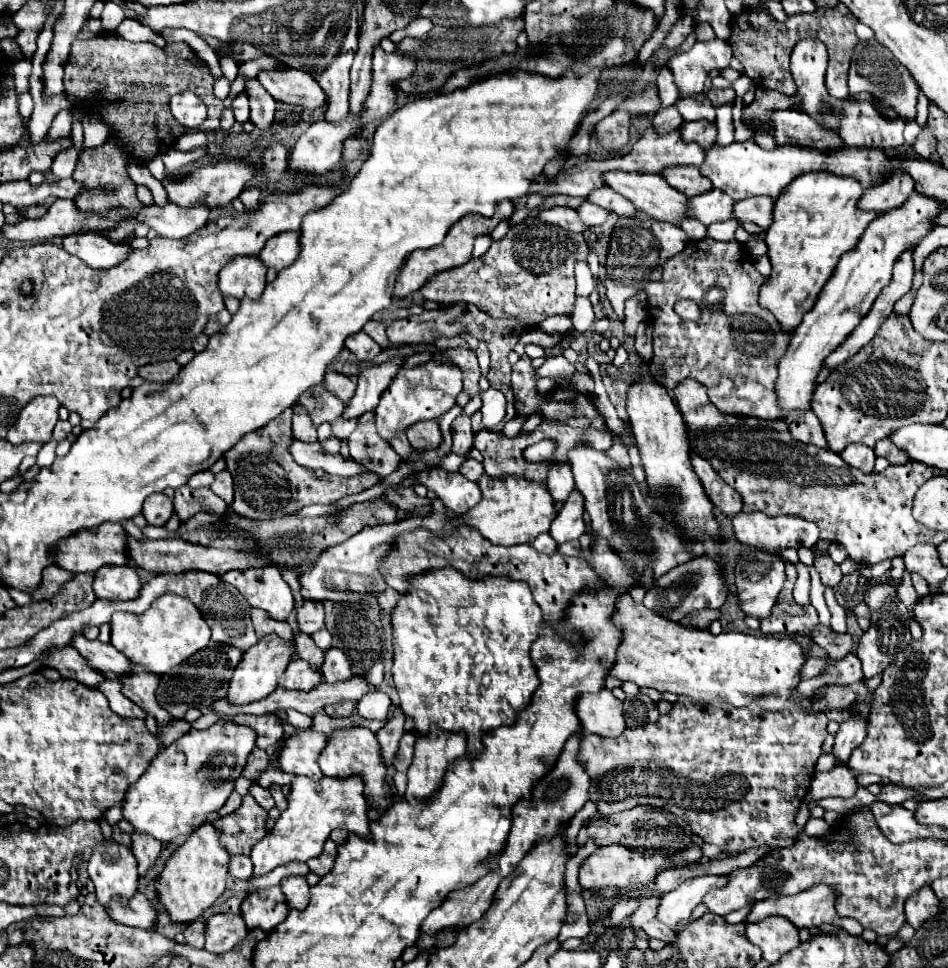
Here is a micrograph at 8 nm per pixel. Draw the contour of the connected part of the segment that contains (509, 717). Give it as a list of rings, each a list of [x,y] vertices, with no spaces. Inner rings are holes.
[[[440,568],[440,570],[430,570],[424,572],[422,576],[412,578],[412,588],[406,590],[398,604],[392,608],[392,636],[394,636],[394,684],[396,690],[400,694],[400,706],[404,710],[406,716],[412,716],[416,720],[416,734],[424,734],[428,732],[428,728],[432,724],[436,724],[442,730],[464,730],[468,734],[468,754],[470,758],[474,758],[480,750],[482,750],[482,732],[498,728],[498,726],[512,726],[516,720],[516,712],[528,706],[532,692],[538,688],[538,676],[530,658],[530,644],[536,640],[538,630],[542,626],[542,610],[540,606],[534,602],[532,592],[528,588],[526,582],[520,580],[512,580],[512,578],[500,578],[500,576],[484,576],[480,580],[470,580],[466,578],[462,572],[454,570],[454,568]]]

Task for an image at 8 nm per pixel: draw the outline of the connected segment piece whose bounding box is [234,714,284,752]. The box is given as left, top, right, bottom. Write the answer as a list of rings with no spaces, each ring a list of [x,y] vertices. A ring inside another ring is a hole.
[[[238,714],[238,716],[234,716],[234,722],[254,728],[258,732],[256,746],[266,752],[272,752],[276,748],[278,740],[282,740],[282,736],[284,736],[282,720],[276,714],[262,714],[262,716]]]

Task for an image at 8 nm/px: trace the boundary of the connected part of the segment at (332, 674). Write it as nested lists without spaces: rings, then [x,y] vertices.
[[[330,648],[330,650],[324,654],[322,674],[324,674],[324,682],[328,682],[328,684],[336,684],[336,682],[340,682],[340,680],[348,680],[348,678],[354,676],[348,658],[346,658],[344,652],[338,650],[338,648]]]

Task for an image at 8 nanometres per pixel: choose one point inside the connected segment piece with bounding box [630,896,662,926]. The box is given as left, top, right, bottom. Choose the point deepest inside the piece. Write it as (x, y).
(648, 908)

